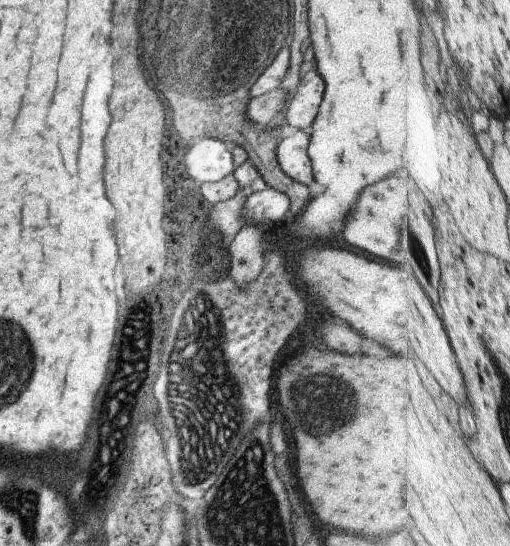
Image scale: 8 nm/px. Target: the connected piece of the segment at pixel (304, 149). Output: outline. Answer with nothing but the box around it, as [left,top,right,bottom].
[275,130,315,185]

